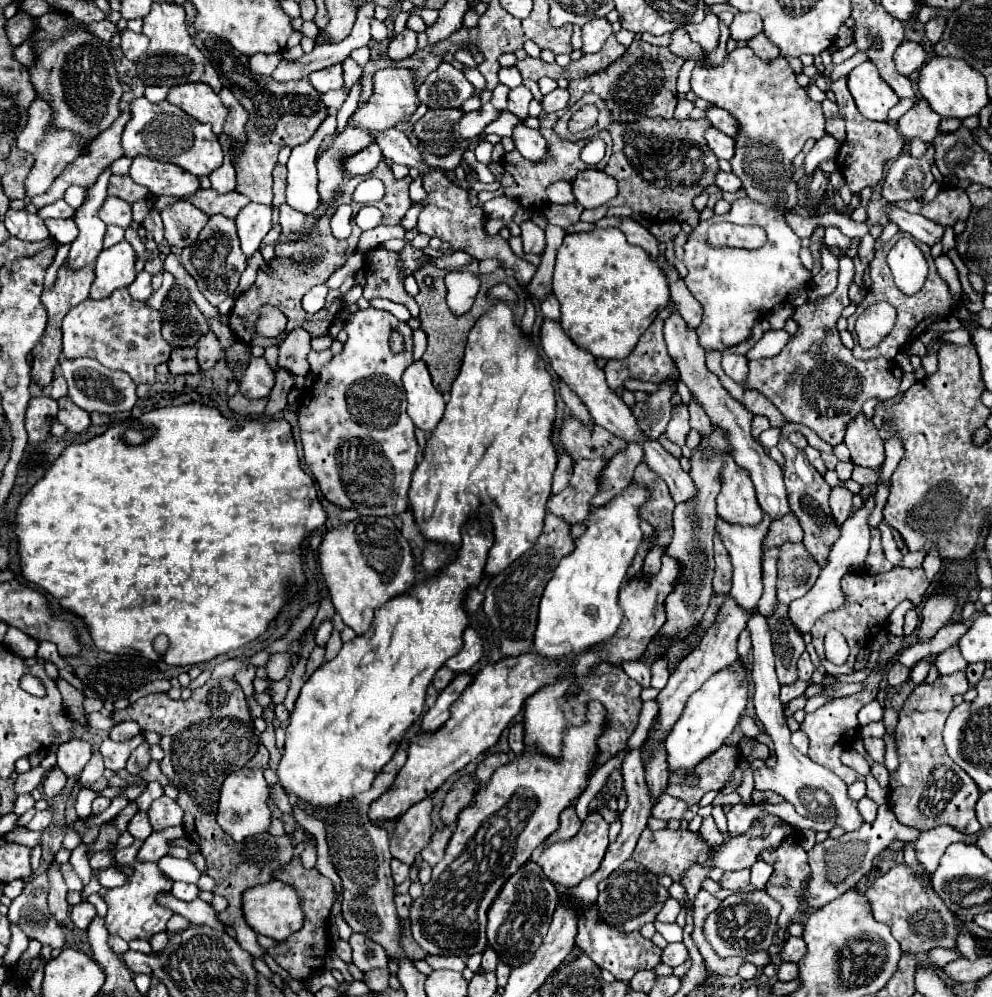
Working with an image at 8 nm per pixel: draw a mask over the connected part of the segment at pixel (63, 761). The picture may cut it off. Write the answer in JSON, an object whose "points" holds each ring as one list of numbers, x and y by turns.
{"points":[[72,738,58,746,58,768,66,776,78,776,92,758,92,744]]}

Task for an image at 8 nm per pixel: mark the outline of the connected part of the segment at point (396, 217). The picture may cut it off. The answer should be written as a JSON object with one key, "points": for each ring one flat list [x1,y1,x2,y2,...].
{"points":[[380,162,376,166,374,172,368,174,370,178,380,178,386,186,386,194,380,202,376,202,376,208,382,210,384,214,384,224,400,224,400,220,404,218,404,214,410,210,412,206,412,200,410,200,410,194,408,194,408,186,412,182,412,178,402,178,402,180,396,180,392,176,392,170]]}

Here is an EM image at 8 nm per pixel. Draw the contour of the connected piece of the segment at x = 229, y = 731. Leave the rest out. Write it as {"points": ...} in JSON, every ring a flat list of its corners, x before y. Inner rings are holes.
{"points":[[210,678,202,688,196,688,188,700,172,700,168,694,150,694,124,710,114,710,112,718,116,722,134,720,144,732,152,730,160,734,160,748,164,750,160,770,168,776,170,784,178,788,176,802,184,810,184,834,190,842,198,844,206,858,206,874,218,882,214,894,228,900,228,908,220,914,220,920,234,928,244,950,254,958,264,958,266,950,258,944,258,934,244,920,242,894,248,888,272,882,274,870,286,866,294,856,294,846,288,834,272,836,268,832,248,838,246,842,234,842,216,822,222,782,228,774,246,766,258,750,258,736,240,684,230,678]]}

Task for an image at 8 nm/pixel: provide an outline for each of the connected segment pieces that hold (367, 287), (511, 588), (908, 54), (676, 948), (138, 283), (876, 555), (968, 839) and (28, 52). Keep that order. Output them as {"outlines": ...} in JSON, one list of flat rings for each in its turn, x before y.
{"outlines":[[[374,248,368,252,364,262,364,298,388,298,392,302,404,304,412,316,418,316,416,300,404,290,406,274,398,268,400,254,384,248]],[[546,514,544,530,538,538,538,542,522,554,512,566,508,566,502,574,494,576,488,582,486,594,484,594,484,612,490,620,490,626,494,630,494,636,500,640,500,648,506,656,518,656,522,652,528,652,534,638,534,626,536,626,536,614,538,614,538,602,540,596,552,578,552,572,556,570,558,562,574,550,574,538,570,534,572,526,566,526,562,518,556,514]],[[902,42,898,46,898,50,894,52,894,62,896,62,896,70,902,76,910,76,914,74,926,60,926,52,920,44,916,42]],[[682,942,680,944,668,944,664,948,664,952,662,952,662,962,672,966,672,968,684,964,686,958,688,958,688,950,686,950,686,946]],[[138,272,138,276,136,276,136,280,128,286,128,292,130,292,130,296,132,298,136,298,136,300,140,300,140,302,146,302,150,296,152,296,152,286,150,286,150,274,148,272]],[[872,528,872,542,870,542,870,552,866,558,866,570,870,570,872,574,876,572,888,572,892,568,892,564,886,560,882,546,880,546,880,530]],[[938,826,934,830,922,832,920,838,914,842,916,844,916,858,918,862,928,870,934,872,938,868,938,862,946,848,952,842,966,842,966,844,976,844,976,836,962,834,960,830,954,830,952,826]],[[20,44,18,48,14,48,14,58,20,62,20,64,24,64,24,66,28,66,34,58,32,58,34,54,32,54,32,44]]]}

